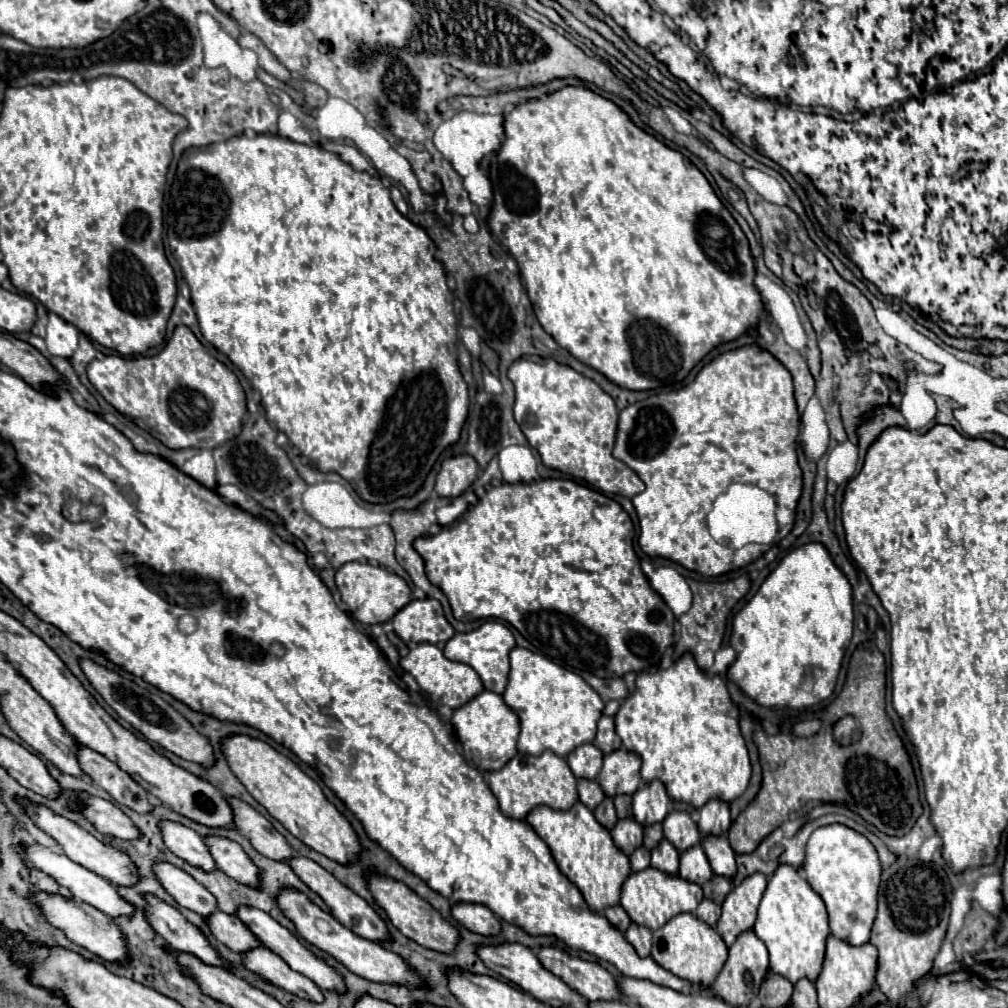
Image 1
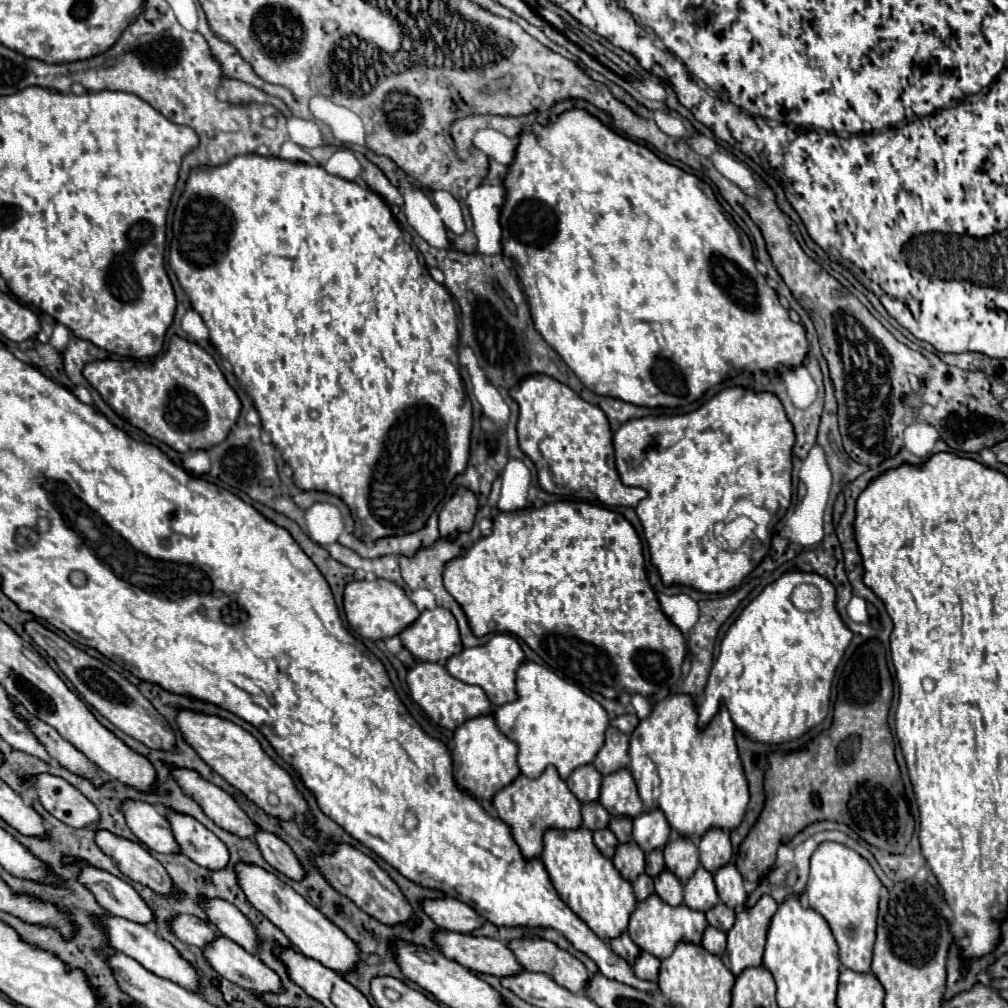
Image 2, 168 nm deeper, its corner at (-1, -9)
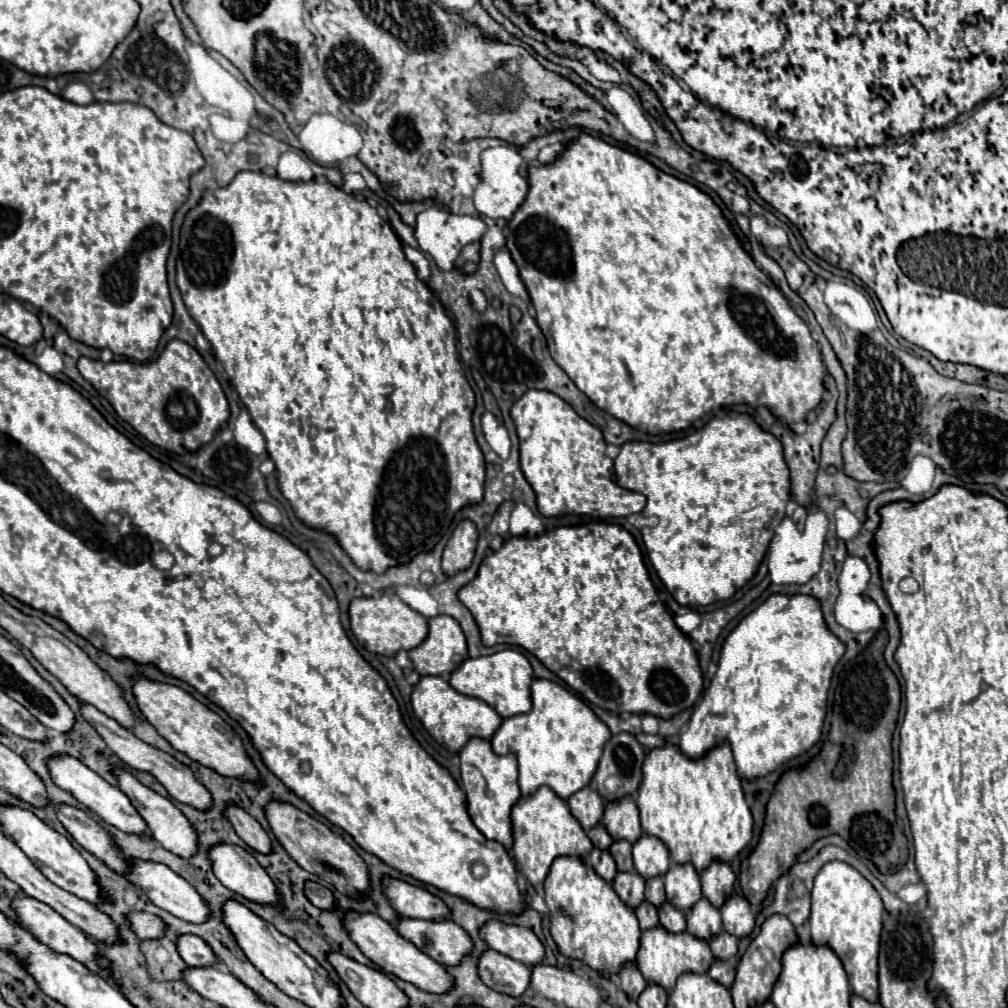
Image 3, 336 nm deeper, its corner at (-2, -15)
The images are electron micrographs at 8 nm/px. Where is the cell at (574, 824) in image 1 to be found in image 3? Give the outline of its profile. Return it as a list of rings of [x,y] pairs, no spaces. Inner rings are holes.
[[[558,856],[550,872],[544,880],[544,892],[546,892],[546,906],[550,908],[552,922],[550,922],[550,932],[554,942],[558,944],[560,952],[568,958],[578,958],[592,966],[594,970],[602,972],[604,976],[610,976],[612,972],[618,972],[620,964],[624,960],[634,960],[636,958],[636,948],[640,946],[640,926],[638,918],[634,914],[634,908],[628,906],[626,902],[620,900],[620,896],[614,892],[612,884],[606,882],[596,874],[596,870],[588,864],[586,858],[582,856]]]

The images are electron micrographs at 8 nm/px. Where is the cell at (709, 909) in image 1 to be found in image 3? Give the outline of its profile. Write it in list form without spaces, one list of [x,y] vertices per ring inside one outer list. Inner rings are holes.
[[[714,960],[708,970],[708,976],[712,976],[714,980],[720,980],[720,984],[724,984],[724,986],[730,986],[734,972],[736,972],[736,962]]]

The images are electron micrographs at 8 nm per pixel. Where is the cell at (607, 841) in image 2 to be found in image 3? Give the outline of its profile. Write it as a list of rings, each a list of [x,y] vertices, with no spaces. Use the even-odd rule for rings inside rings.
[[[592,848],[592,852],[588,854],[588,862],[592,864],[592,868],[596,870],[598,876],[602,876],[604,880],[612,882],[614,874],[616,874],[616,862],[610,854],[610,850],[600,850],[600,848]]]

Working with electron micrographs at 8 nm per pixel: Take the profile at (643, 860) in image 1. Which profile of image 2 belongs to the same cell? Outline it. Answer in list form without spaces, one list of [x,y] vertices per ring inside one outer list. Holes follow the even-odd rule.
[[[641,874],[635,882],[633,882],[633,892],[637,896],[637,900],[645,900],[647,896],[651,896],[655,890],[653,890],[653,878],[647,876],[647,874]]]

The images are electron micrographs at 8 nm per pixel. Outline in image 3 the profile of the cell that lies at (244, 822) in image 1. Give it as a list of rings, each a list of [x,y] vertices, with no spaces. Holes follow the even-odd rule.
[[[82,704],[82,716],[98,730],[98,734],[106,740],[108,748],[110,748],[120,760],[124,760],[128,766],[132,766],[132,768],[136,768],[136,770],[146,770],[146,772],[150,772],[150,774],[168,790],[168,794],[170,794],[174,800],[178,800],[178,802],[182,802],[182,804],[188,804],[188,806],[194,806],[196,810],[202,810],[202,812],[208,812],[208,810],[214,806],[212,794],[210,794],[208,788],[194,776],[194,772],[192,772],[188,766],[184,766],[182,762],[178,762],[178,760],[172,758],[170,754],[166,754],[166,752],[162,752],[162,750],[158,750],[158,748],[154,748],[154,746],[150,746],[150,744],[144,744],[144,742],[142,742],[140,738],[136,738],[130,730],[122,728],[120,724],[116,724],[116,720],[104,716],[102,712],[98,712],[98,710],[96,710],[94,706],[90,706],[90,704]]]

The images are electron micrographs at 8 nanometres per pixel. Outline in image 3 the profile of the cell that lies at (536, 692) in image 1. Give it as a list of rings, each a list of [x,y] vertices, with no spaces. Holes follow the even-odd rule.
[[[532,680],[532,710],[504,718],[492,736],[496,754],[514,752],[518,758],[518,784],[522,794],[550,786],[560,798],[568,798],[592,780],[604,744],[610,740],[608,726],[572,692],[552,680]]]

